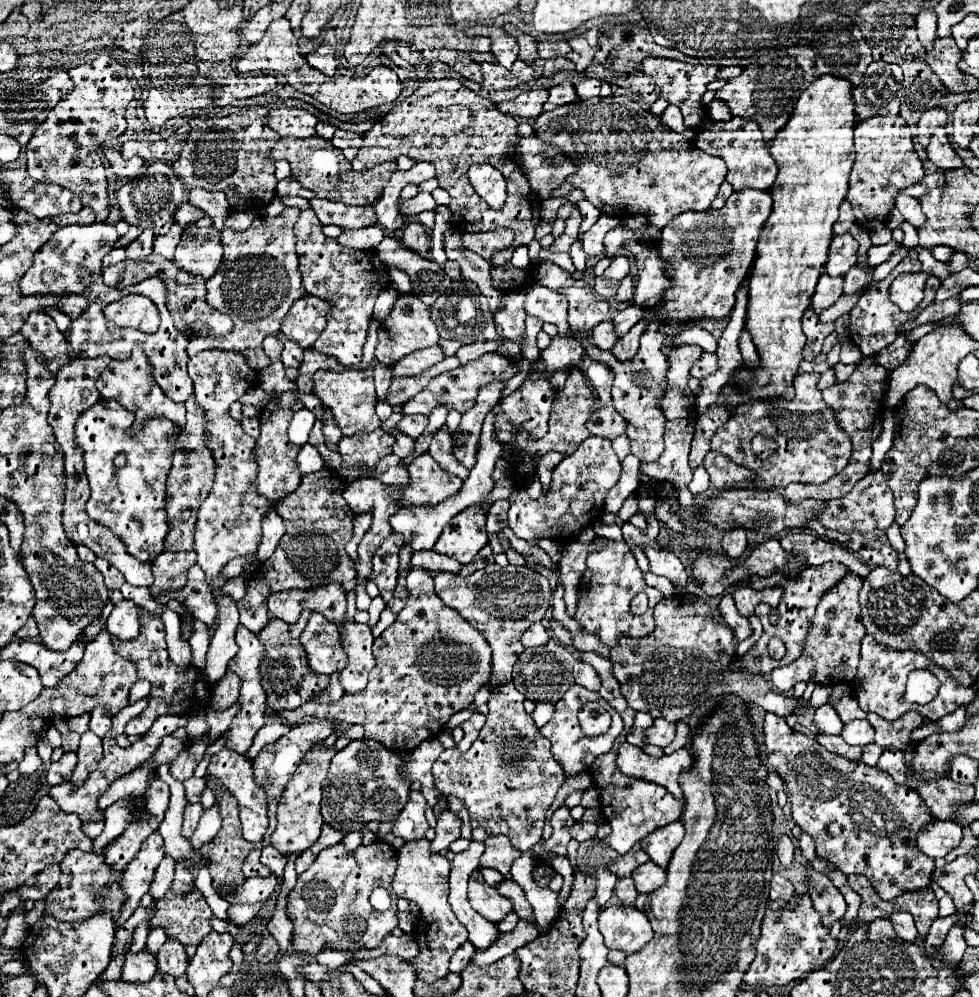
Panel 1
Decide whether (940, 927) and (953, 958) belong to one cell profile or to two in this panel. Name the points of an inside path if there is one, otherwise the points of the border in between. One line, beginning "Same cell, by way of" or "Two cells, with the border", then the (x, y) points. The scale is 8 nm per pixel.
Two cells, with the border (941, 948), (941, 946), (944, 944), (945, 938), (947, 937), (947, 934), (949, 933), (949, 930), (956, 923), (959, 923), (960, 925)

